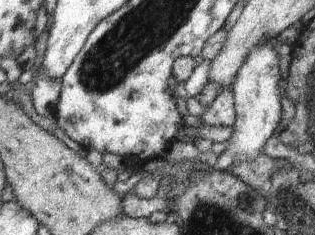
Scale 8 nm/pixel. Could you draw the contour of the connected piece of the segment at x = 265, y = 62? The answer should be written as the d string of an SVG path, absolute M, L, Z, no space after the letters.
M273 38L253 47L235 76L232 83L234 108L236 111L236 122L233 125L234 132L230 137L231 145L219 156L218 162L214 165L215 170L224 171L236 161L254 160L261 153L265 142L275 133L275 129L277 129L277 125L281 121L281 98L283 92L279 87L281 71L279 70L279 56L275 51L277 43L282 44L278 38Z

